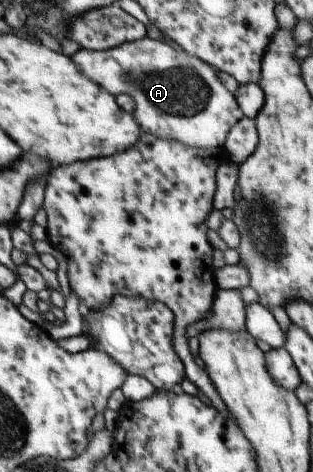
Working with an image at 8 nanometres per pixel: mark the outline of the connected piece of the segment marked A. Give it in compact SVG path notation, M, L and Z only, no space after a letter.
M148 37L110 50L79 48L72 56L79 71L113 95L127 94L135 102L133 117L145 133L199 148L219 148L227 132L244 113L211 65L197 56Z

